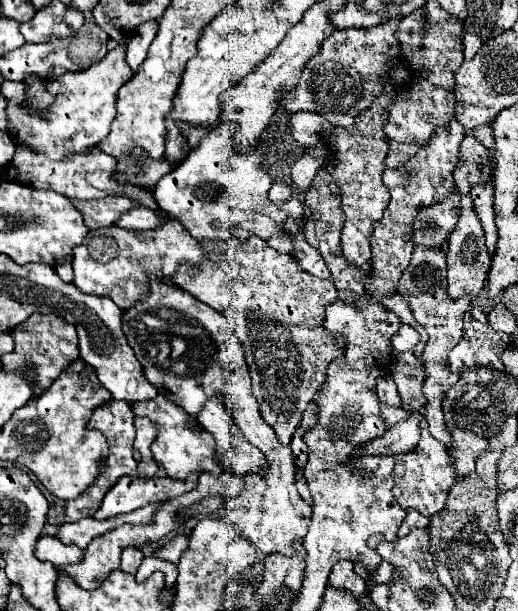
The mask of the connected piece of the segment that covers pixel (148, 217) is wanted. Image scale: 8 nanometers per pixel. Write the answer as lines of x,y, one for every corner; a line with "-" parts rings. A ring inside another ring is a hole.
136,205
126,215
122,215
116,221
116,225
118,227
124,227
124,229
132,229
132,231
150,231
150,229
158,229
166,221
170,221
168,215
162,217
154,209
146,209
142,205

